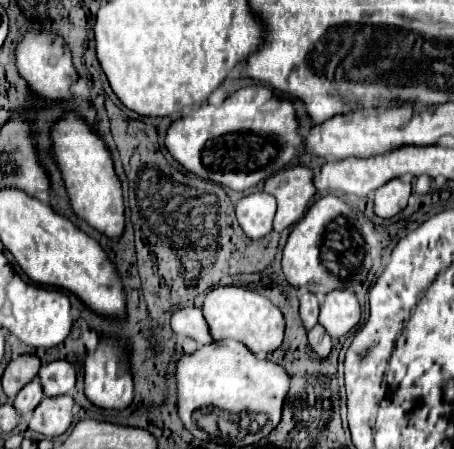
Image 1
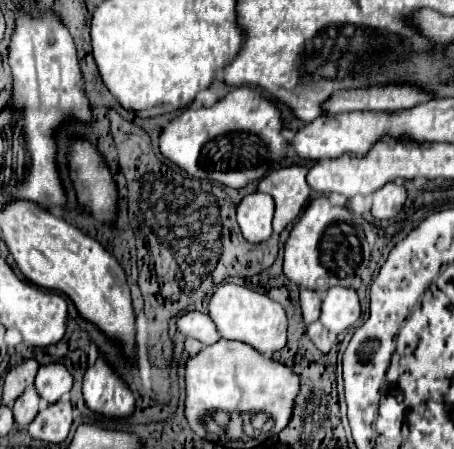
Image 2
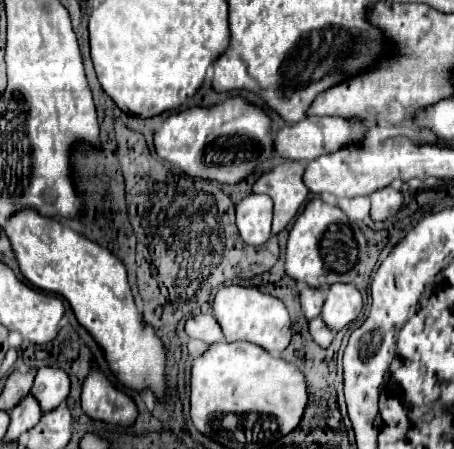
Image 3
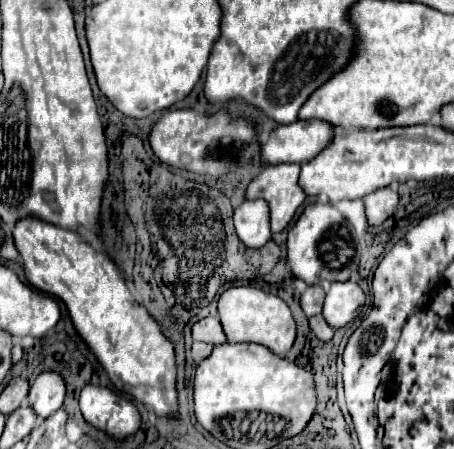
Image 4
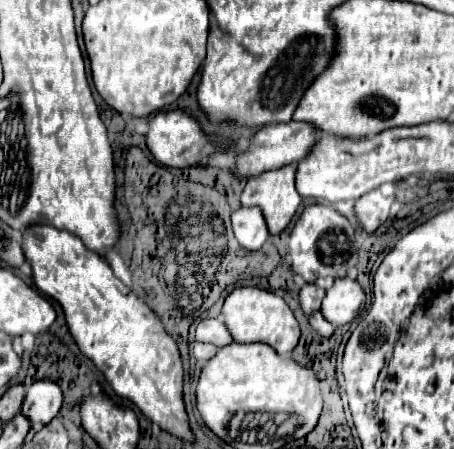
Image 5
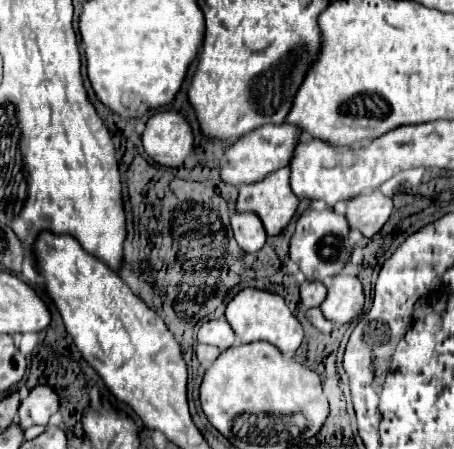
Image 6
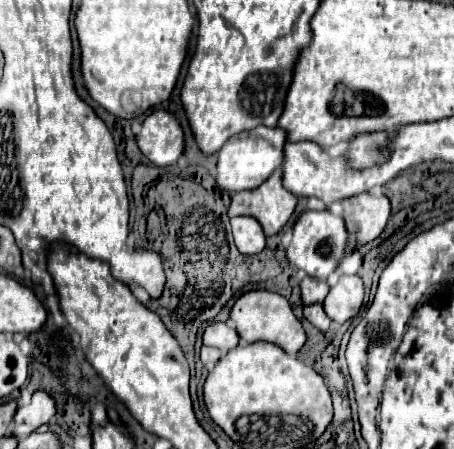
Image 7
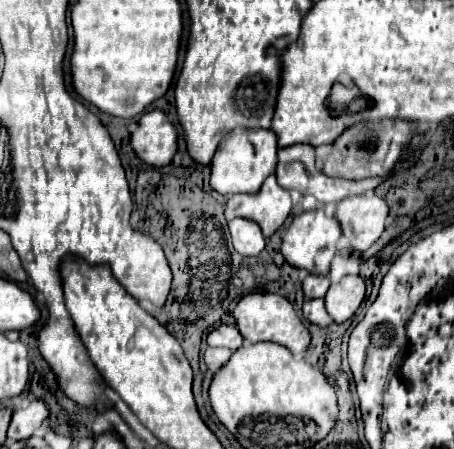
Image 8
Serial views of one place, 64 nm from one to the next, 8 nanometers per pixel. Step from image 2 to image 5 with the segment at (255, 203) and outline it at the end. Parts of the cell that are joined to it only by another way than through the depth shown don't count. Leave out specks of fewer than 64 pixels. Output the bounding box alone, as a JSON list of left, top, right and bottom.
[232,206,270,250]

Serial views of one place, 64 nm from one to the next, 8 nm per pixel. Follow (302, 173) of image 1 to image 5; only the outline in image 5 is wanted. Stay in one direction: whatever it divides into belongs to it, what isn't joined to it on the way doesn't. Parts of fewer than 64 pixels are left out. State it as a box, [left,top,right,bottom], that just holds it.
[242,166,302,234]

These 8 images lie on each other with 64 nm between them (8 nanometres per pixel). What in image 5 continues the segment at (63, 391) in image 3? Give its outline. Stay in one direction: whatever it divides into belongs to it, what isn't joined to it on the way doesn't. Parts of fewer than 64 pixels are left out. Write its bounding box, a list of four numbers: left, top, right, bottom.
[22,380,62,424]

